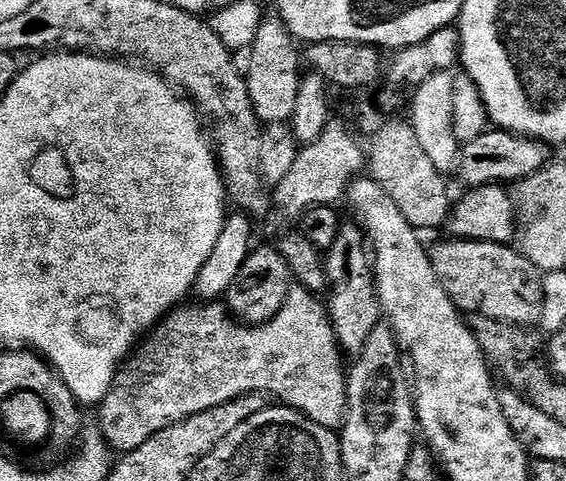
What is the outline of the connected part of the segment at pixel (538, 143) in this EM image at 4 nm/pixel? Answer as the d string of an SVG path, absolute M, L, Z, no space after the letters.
M493 128L483 136L464 143L460 147L459 175L466 187L492 186L494 184L520 183L521 179L531 176L536 170L550 165L550 143L539 138L527 138L524 134L514 134L500 128Z

